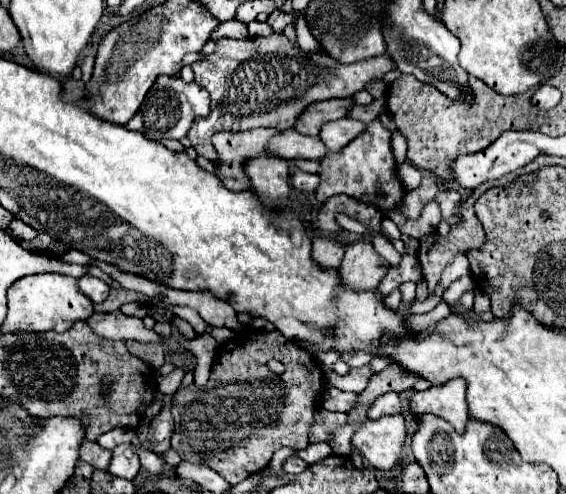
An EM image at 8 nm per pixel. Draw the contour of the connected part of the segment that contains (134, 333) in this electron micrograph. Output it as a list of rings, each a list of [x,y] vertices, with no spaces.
[[[120,311],[112,313],[94,313],[86,321],[92,331],[104,339],[136,339],[140,343],[150,343],[150,341],[160,341],[160,337],[146,329],[138,317],[124,315]]]

